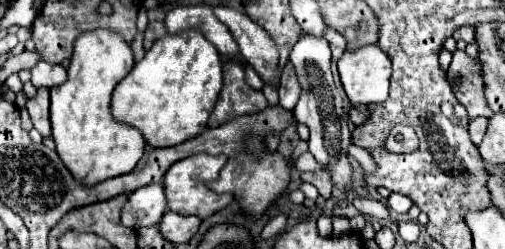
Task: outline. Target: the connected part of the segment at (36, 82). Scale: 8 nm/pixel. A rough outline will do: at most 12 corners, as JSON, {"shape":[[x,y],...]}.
{"shape":[[45,60],[31,68],[35,88],[63,84],[67,70],[61,64]]}

